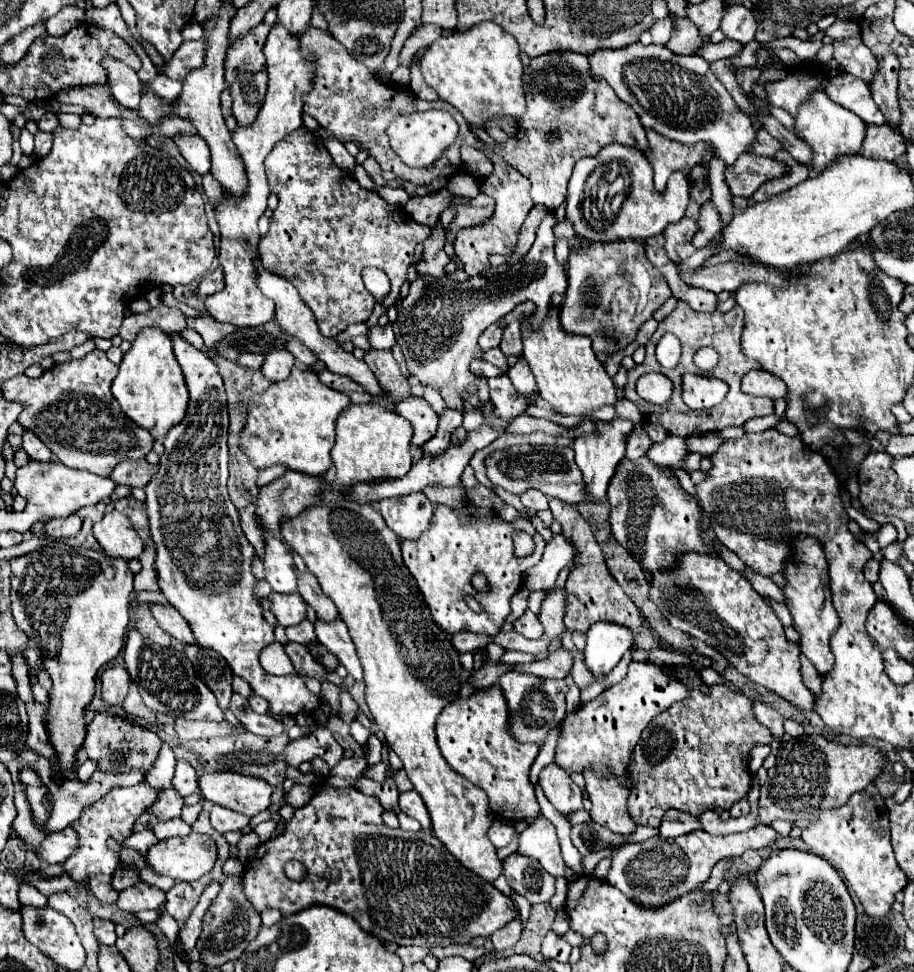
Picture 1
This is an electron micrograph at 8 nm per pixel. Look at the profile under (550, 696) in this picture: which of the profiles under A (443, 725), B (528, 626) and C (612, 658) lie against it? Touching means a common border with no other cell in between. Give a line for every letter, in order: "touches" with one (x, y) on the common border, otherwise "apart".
A: touches (507, 720)
B: apart
C: apart

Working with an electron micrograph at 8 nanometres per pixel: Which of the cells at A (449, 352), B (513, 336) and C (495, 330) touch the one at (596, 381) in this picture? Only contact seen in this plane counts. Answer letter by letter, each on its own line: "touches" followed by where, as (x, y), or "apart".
A: touches (543, 321)
B: touches (521, 337)
C: apart

